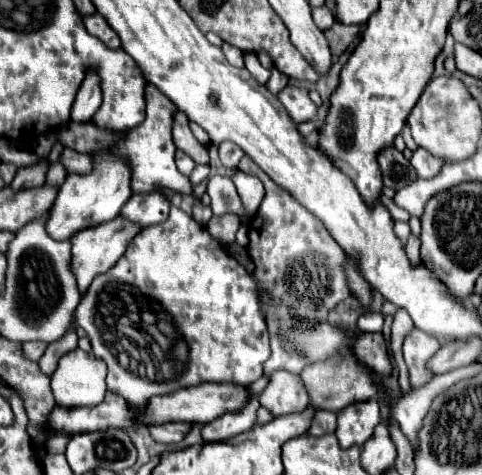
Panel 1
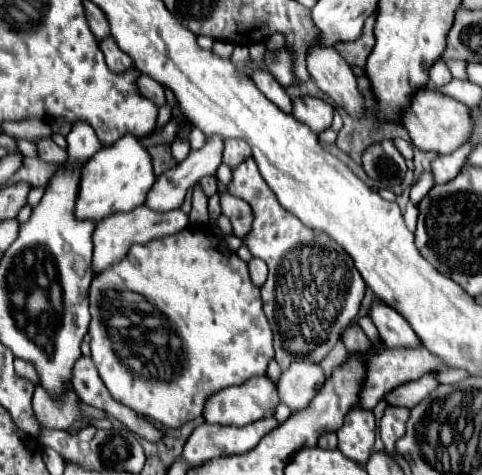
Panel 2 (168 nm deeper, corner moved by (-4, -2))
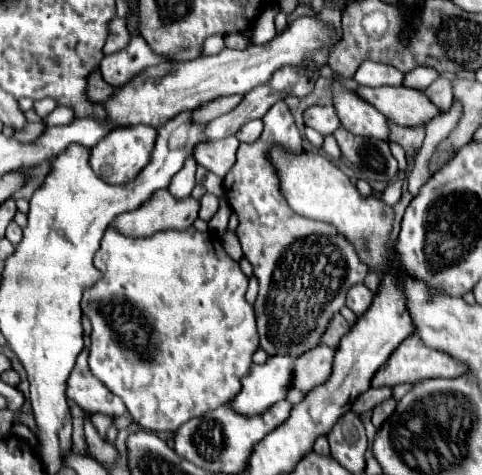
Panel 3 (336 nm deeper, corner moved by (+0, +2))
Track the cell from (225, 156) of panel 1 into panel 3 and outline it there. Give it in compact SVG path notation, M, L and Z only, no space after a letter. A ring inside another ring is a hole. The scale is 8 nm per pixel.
M256 119L256 121L250 121L246 125L242 125L242 129L236 133L236 139L240 143L254 143L262 133L262 121Z

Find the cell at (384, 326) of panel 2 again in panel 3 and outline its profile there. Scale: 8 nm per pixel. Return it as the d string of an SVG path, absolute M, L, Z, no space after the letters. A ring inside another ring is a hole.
M354 285L354 289L350 289L350 293L348 293L346 305L360 317L360 315L364 315L370 309L370 305L374 303L374 297L376 297L376 293L370 291L368 287Z

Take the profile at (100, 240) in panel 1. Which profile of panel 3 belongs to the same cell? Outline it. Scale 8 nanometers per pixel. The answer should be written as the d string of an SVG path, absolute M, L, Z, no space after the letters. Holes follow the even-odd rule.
M168 189L156 191L138 209L120 213L110 229L128 237L150 237L166 229L188 229L198 217L200 203L192 197L174 199Z

